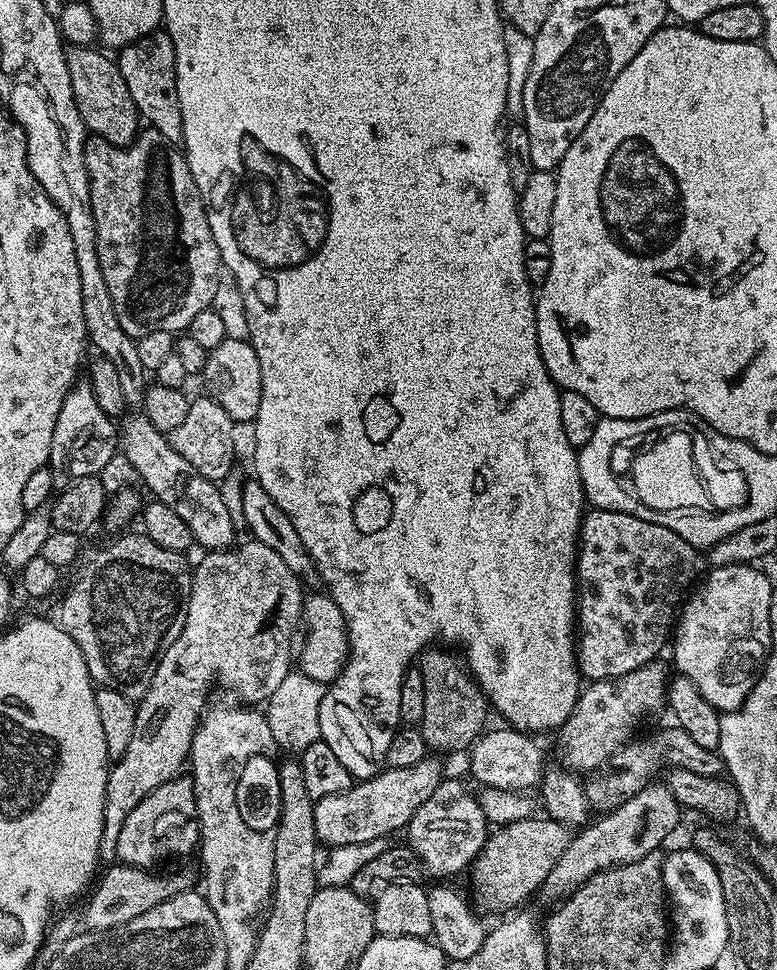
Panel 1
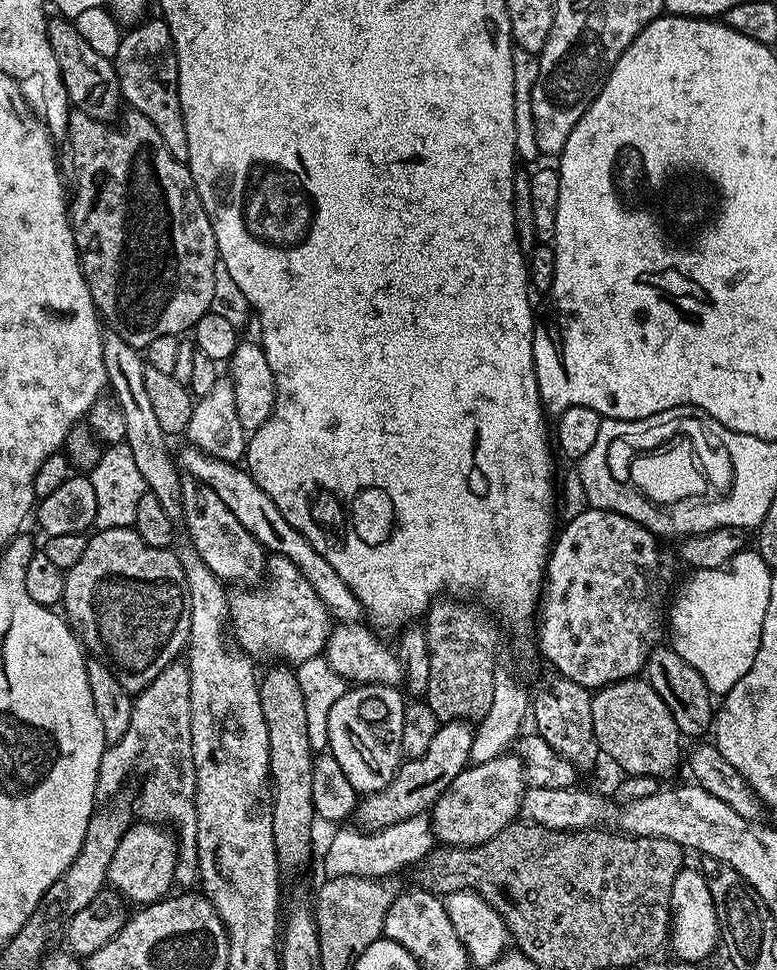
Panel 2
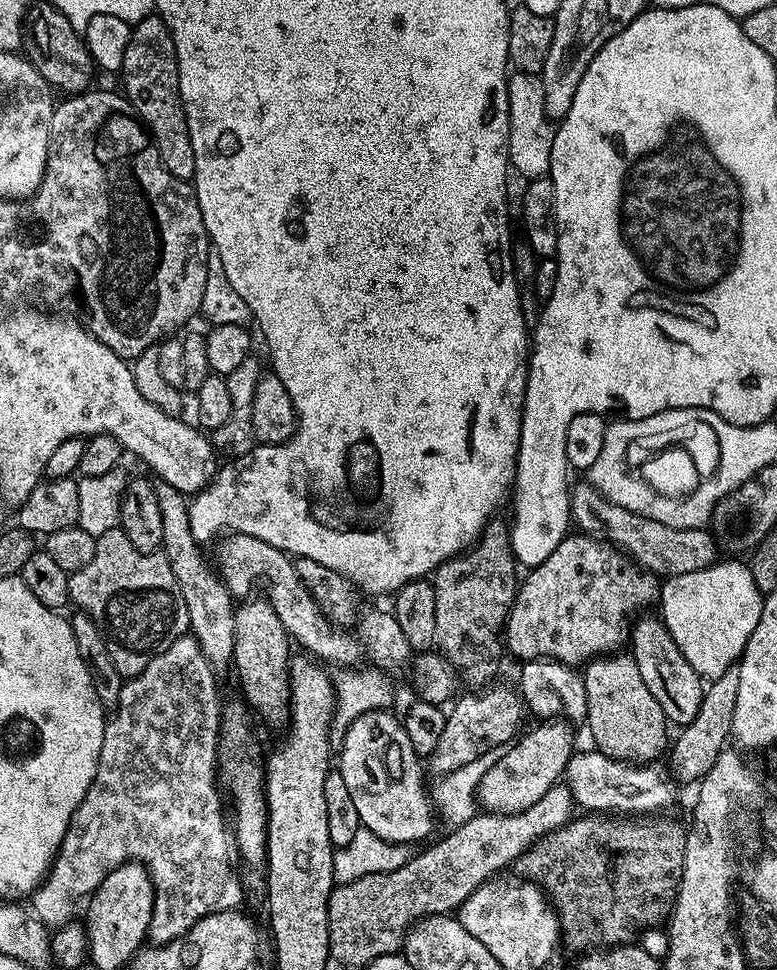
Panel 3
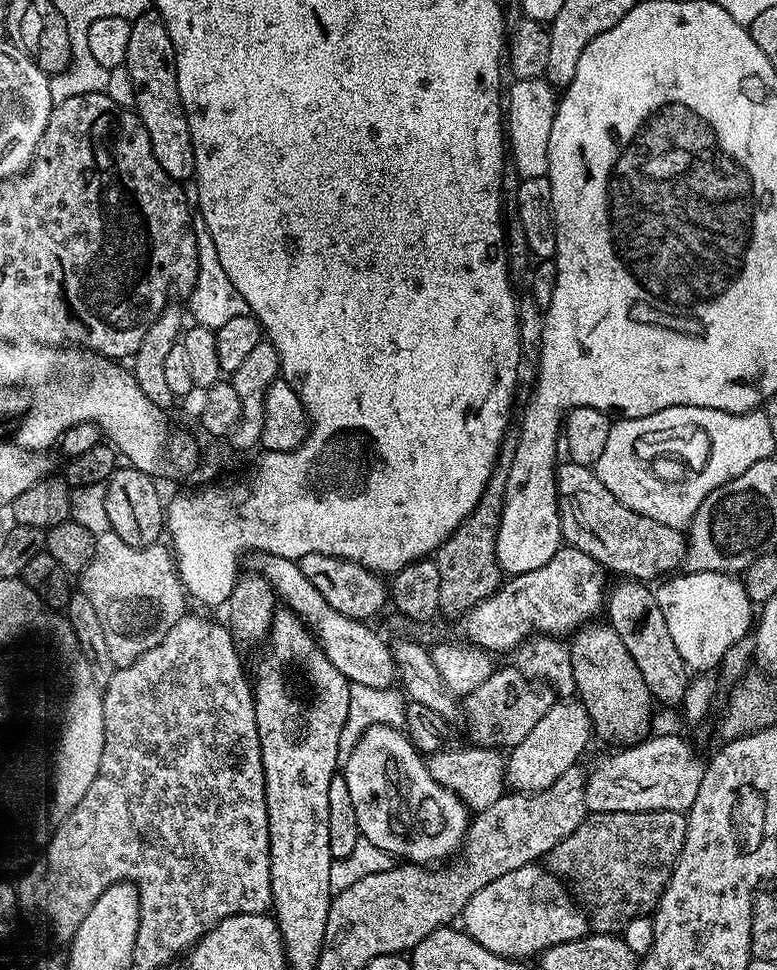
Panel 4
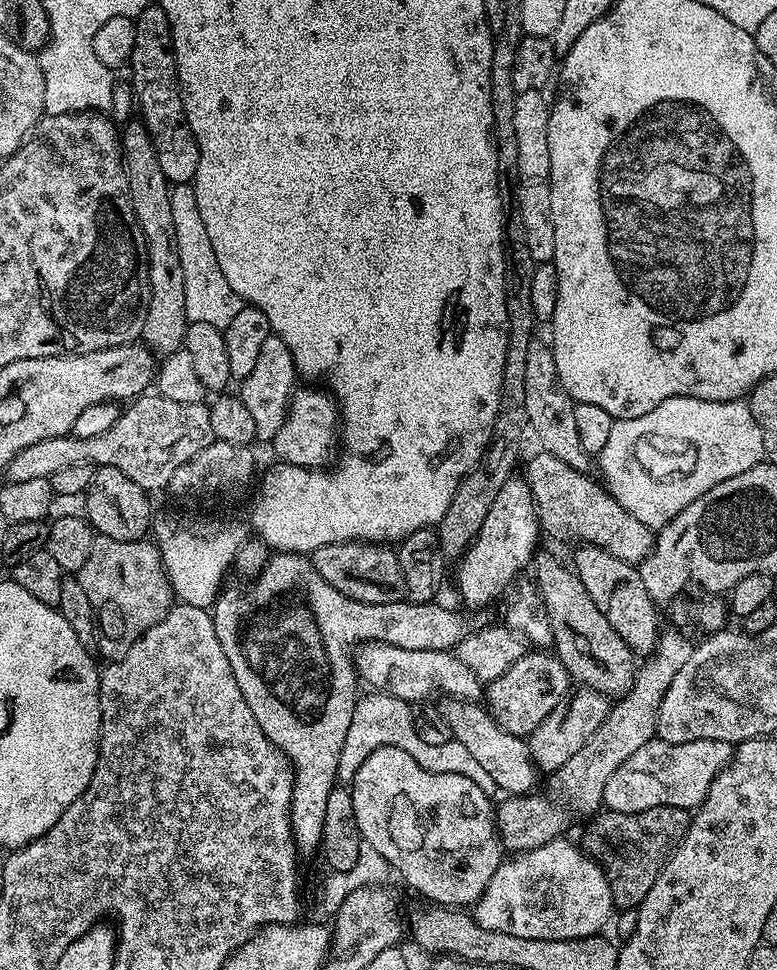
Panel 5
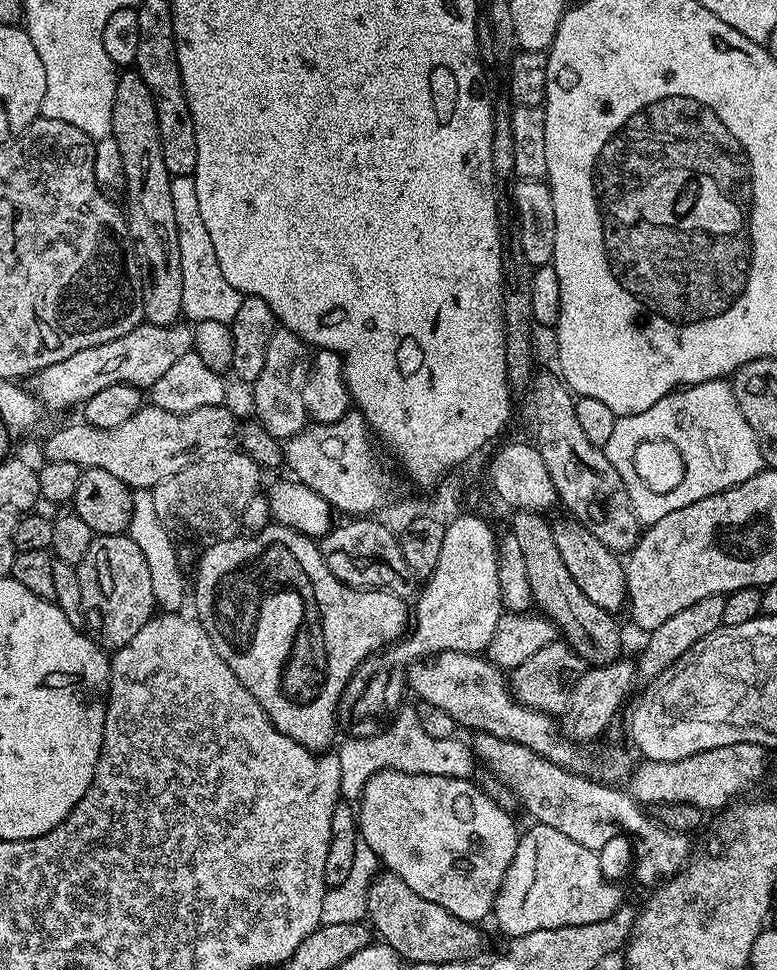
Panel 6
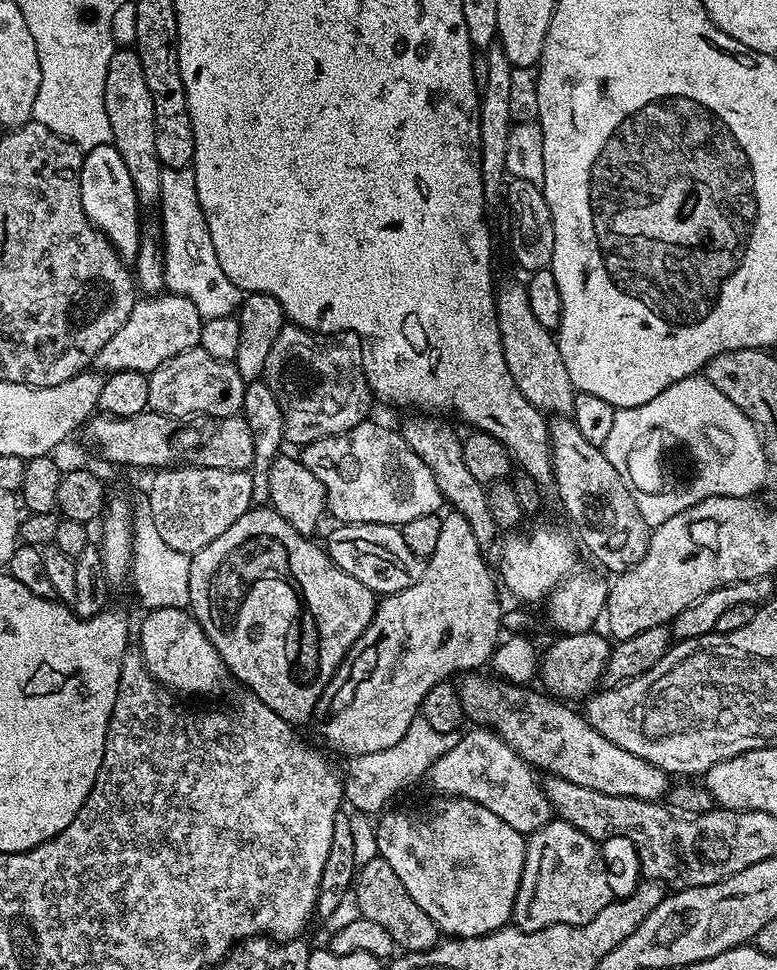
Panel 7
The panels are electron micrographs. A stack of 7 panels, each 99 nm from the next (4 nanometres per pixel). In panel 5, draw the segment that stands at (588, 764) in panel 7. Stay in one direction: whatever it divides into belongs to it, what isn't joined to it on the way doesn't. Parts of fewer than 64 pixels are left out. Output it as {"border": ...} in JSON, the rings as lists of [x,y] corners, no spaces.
{"border":[[[369,640],[355,649],[354,663],[356,675],[363,683],[365,680],[370,687],[380,692],[389,692],[396,700],[428,702],[445,696],[453,700],[476,702],[482,696],[482,681],[452,650],[406,650],[381,640]]]}

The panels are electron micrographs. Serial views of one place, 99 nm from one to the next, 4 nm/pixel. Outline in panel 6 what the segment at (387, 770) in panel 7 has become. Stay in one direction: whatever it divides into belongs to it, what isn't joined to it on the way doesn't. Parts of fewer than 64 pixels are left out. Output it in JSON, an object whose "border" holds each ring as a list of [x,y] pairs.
{"border":[[[411,711],[403,712],[399,713],[400,724],[394,725],[393,728],[388,728],[385,732],[377,731],[367,739],[349,739],[349,744],[338,749],[342,766],[340,794],[345,801],[359,801],[369,774],[385,768],[396,768],[400,772],[411,772],[414,768],[418,774],[453,776],[455,780],[467,780],[473,775],[471,772],[474,753],[465,741],[463,744],[460,738],[430,738],[430,734],[422,730]]]}

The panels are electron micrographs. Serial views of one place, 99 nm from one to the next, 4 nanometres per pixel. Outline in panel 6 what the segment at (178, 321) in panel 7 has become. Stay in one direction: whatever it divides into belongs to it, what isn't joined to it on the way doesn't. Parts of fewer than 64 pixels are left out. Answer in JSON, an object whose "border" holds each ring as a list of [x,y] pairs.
{"border":[[[145,322],[130,330],[130,334],[122,334],[122,338],[90,346],[78,354],[70,354],[70,358],[62,358],[62,362],[54,362],[54,366],[38,370],[33,376],[27,377],[26,384],[31,395],[35,396],[45,409],[53,408],[54,411],[60,412],[63,408],[74,407],[75,404],[76,407],[83,405],[85,400],[98,394],[98,390],[105,386],[114,386],[114,382],[126,382],[141,390],[148,390],[178,358],[190,351],[192,328],[187,323],[158,326]]]}

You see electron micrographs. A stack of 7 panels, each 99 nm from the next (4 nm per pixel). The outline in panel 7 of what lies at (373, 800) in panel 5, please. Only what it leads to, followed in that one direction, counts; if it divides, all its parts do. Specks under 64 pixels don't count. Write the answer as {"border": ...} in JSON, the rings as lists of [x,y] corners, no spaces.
{"border":[[[440,796],[429,808],[400,808],[397,812],[387,812],[385,811],[379,817],[381,820],[378,820],[375,825],[379,856],[386,862],[390,862],[390,870],[394,870],[394,874],[398,874],[398,878],[402,878],[402,886],[406,886],[410,898],[414,898],[414,902],[418,902],[418,906],[422,910],[426,910],[426,914],[430,914],[430,918],[439,926],[445,937],[485,936],[491,932],[497,932],[499,928],[505,927],[511,921],[514,898],[518,894],[518,886],[522,882],[522,870],[526,862],[525,833],[514,830],[514,826],[506,826],[506,822],[502,822],[502,818],[498,818],[498,814],[490,814],[490,810],[486,810],[486,806],[478,806],[478,802],[470,802],[461,796]]]}

